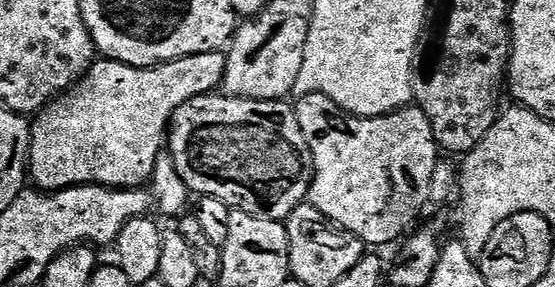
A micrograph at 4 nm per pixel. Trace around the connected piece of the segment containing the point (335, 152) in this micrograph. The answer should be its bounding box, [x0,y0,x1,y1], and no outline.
[294,93,438,247]

